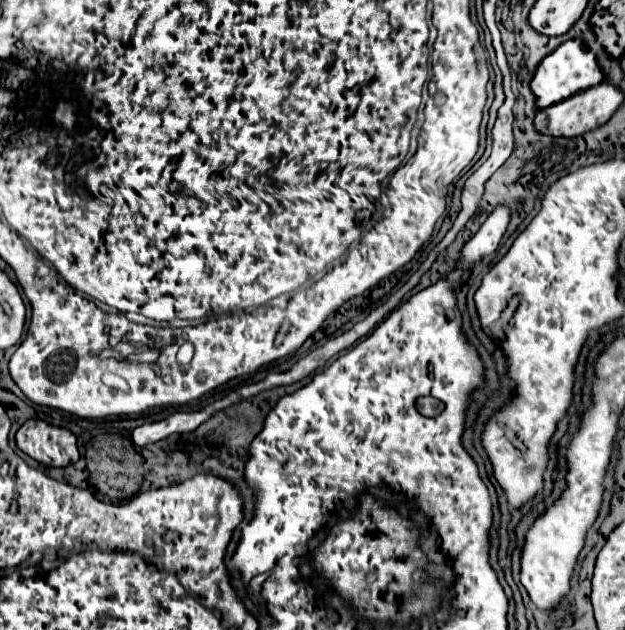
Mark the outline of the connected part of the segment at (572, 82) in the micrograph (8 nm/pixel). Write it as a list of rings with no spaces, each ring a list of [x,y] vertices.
[[[564,42],[562,46],[558,46],[558,50],[554,50],[554,54],[546,56],[542,60],[542,64],[538,66],[536,76],[532,80],[532,92],[534,92],[534,96],[538,96],[538,108],[546,108],[546,106],[552,106],[560,100],[572,96],[578,90],[586,90],[590,86],[600,84],[604,78],[606,78],[606,74],[602,72],[598,60],[582,60],[582,56],[580,56],[578,66],[568,64],[568,42]]]

